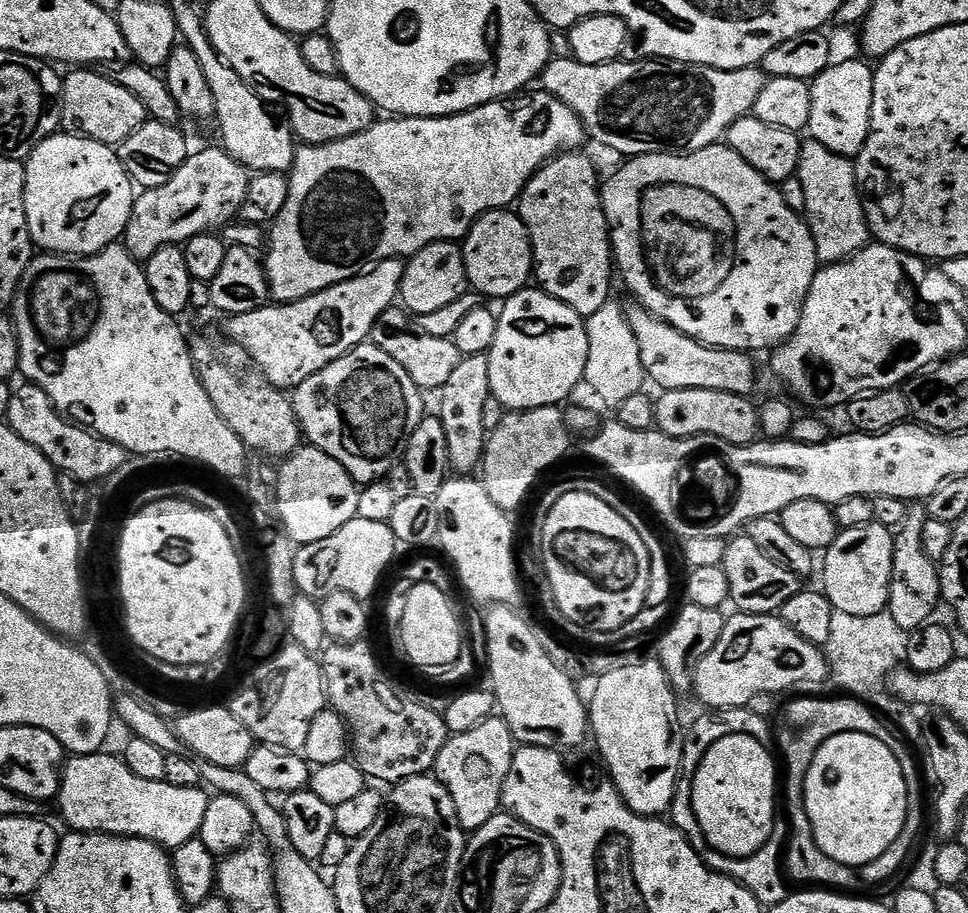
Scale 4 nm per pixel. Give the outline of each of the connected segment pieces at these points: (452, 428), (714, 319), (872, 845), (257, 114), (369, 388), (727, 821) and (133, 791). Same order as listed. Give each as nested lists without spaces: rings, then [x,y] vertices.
[[[486,354],[463,357],[448,381],[439,389],[437,411],[446,435],[449,469],[455,473],[471,473],[468,471],[475,467],[477,469],[483,459],[486,433],[482,426],[482,407],[490,395],[489,362]]]
[[[727,143],[712,144],[697,152],[673,154],[650,154],[649,156],[633,156],[613,174],[602,188],[604,213],[608,219],[608,230],[612,242],[612,254],[618,276],[624,279],[626,287],[632,291],[632,296],[639,307],[651,312],[659,320],[677,328],[682,334],[689,336],[709,348],[725,348],[735,352],[757,354],[763,348],[775,349],[788,340],[800,321],[800,315],[806,302],[806,294],[814,282],[822,262],[816,253],[814,238],[801,213],[790,210],[786,202],[782,202],[779,187],[768,180],[750,162],[746,162]]]
[[[847,732],[830,738],[814,754],[804,776],[804,805],[822,854],[830,854],[834,862],[859,870],[874,862],[874,858],[882,858],[892,843],[898,842],[898,834],[902,834],[908,817],[908,787],[906,778],[902,778],[902,766],[898,766],[898,758],[894,758],[890,746],[870,734]]]
[[[207,38],[199,39],[187,41],[186,47],[192,51],[194,58],[198,58],[202,74],[206,74],[206,86],[210,88],[216,107],[215,119],[220,120],[220,136],[224,139],[224,151],[253,173],[287,173],[292,167],[294,155],[294,133],[291,127],[283,123],[276,124],[275,118],[267,112],[269,109],[265,101],[253,92],[250,85],[244,84],[242,78],[238,78],[238,74],[231,66],[220,59],[216,48]]]
[[[371,342],[358,345],[342,358],[330,362],[330,366],[318,370],[310,378],[295,385],[290,396],[303,439],[311,447],[322,450],[339,462],[360,486],[367,486],[389,475],[394,463],[392,455],[401,451],[410,429],[418,427],[426,415],[423,398],[425,399],[422,390],[408,379],[406,370],[402,370],[398,362],[394,362]]]
[[[739,732],[733,736],[722,736],[719,740],[713,742],[710,746],[710,750],[702,758],[702,762],[696,767],[696,774],[692,777],[692,805],[694,806],[694,814],[696,815],[696,826],[699,832],[699,835],[704,836],[706,842],[705,845],[709,849],[712,849],[716,852],[721,852],[722,855],[730,857],[746,857],[753,855],[760,848],[765,847],[773,839],[772,836],[772,827],[776,824],[776,800],[778,804],[778,764],[772,761],[772,756],[767,752],[766,749],[760,745],[761,741],[757,737],[751,734],[745,734]]]
[[[107,751],[92,752],[89,756],[73,755],[65,763],[60,777],[58,805],[67,826],[74,832],[102,832],[106,836],[137,836],[139,840],[152,840],[168,850],[181,848],[200,835],[202,818],[210,796],[203,787],[174,786],[167,780],[147,780],[134,774],[119,755],[107,756]]]

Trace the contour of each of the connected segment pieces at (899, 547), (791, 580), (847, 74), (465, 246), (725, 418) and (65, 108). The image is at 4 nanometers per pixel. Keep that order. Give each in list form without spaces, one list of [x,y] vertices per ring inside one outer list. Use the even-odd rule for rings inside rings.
[[[920,506],[909,507],[903,524],[894,532],[894,560],[892,562],[892,581],[888,591],[887,612],[902,626],[904,632],[915,632],[933,619],[932,611],[941,603],[940,573],[937,565],[926,558],[922,550],[922,526],[928,521],[927,511]]]
[[[743,534],[733,535],[725,543],[719,568],[726,576],[731,607],[736,607],[733,609],[740,614],[767,616],[779,613],[780,607],[802,590],[801,577],[786,570],[783,564],[766,558],[766,554],[762,554],[762,550],[758,550],[758,546]]]
[[[844,60],[841,64],[833,62],[810,84],[812,97],[807,131],[811,139],[826,146],[826,150],[849,158],[860,155],[868,137],[868,131],[872,128],[874,68],[871,63],[860,60]]]
[[[497,210],[480,216],[462,241],[462,267],[467,287],[481,297],[493,296],[500,302],[523,290],[533,275],[534,265],[532,241],[519,215],[512,210]]]
[[[670,390],[661,391],[659,395],[655,397],[655,427],[675,440],[687,440],[689,436],[712,436],[715,440],[723,440],[725,445],[739,446],[753,443],[761,435],[757,405],[752,405],[753,401],[747,396],[726,394],[722,390]]]
[[[72,70],[62,80],[62,91],[58,97],[58,120],[65,133],[85,136],[99,144],[120,144],[134,130],[146,123],[144,103],[133,92],[126,90],[115,79],[99,76],[96,70]]]

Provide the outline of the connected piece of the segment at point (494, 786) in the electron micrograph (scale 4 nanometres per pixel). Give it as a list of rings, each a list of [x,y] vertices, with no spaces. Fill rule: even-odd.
[[[493,714],[465,732],[449,735],[437,756],[434,775],[454,798],[458,822],[465,833],[477,832],[492,816],[501,811],[500,791],[512,765],[514,739],[507,723],[499,714]]]

